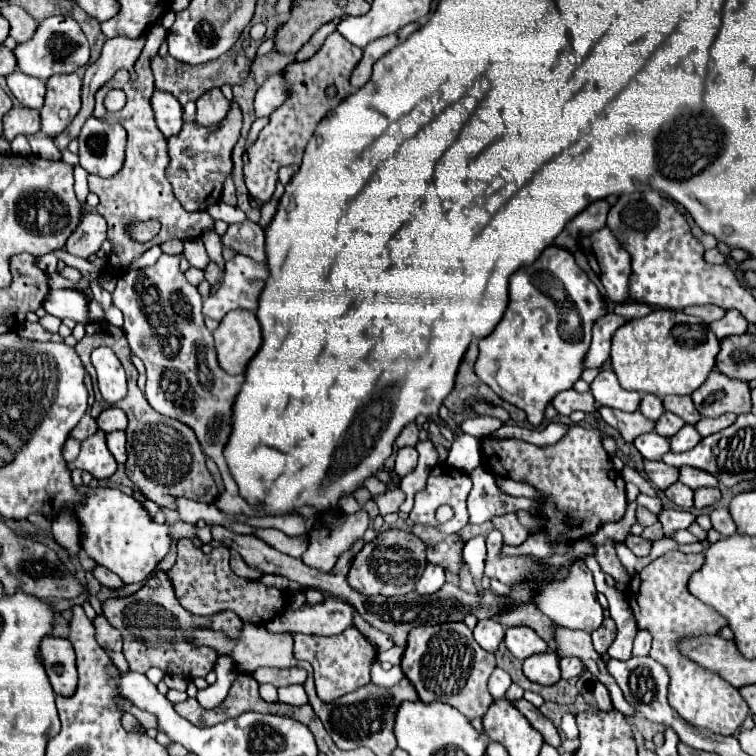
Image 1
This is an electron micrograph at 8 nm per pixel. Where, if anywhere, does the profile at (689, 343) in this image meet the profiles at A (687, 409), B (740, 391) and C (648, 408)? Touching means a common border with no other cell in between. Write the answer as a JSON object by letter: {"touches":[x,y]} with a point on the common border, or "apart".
{"A":{"touches":[676,394]},"B":{"touches":[703,382]},"C":{"touches":[653,395]}}

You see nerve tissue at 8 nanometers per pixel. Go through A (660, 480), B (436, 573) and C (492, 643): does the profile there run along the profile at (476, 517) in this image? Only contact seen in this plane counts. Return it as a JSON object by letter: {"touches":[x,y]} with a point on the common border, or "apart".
{"A":"apart","B":"apart","C":"apart"}

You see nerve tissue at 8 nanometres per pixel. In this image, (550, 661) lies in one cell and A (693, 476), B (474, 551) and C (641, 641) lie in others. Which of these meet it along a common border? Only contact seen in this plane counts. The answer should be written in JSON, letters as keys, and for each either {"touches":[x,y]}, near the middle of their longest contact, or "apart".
{"A":"apart","B":"apart","C":"apart"}

